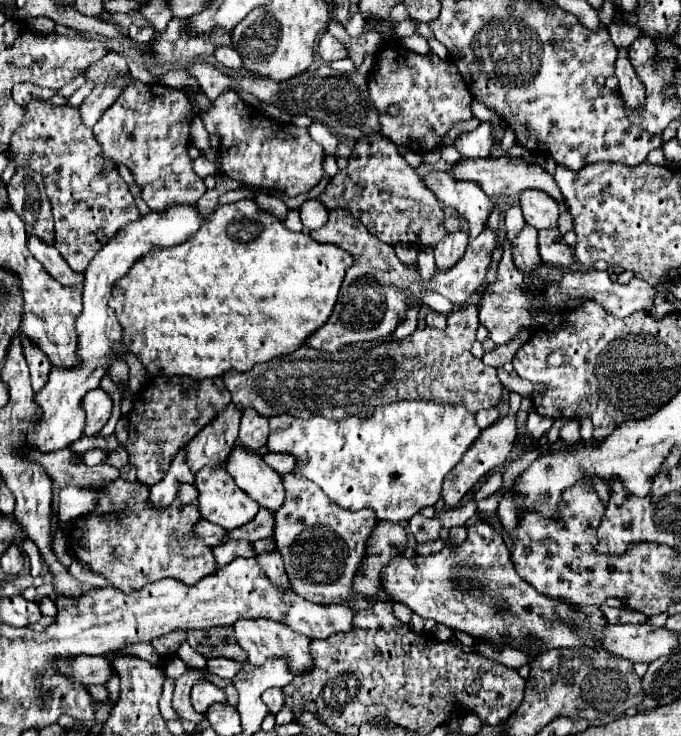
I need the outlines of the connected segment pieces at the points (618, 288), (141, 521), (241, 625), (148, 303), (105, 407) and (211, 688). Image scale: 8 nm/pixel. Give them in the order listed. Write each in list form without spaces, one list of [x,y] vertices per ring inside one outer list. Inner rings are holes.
[[[588,269],[588,271],[574,271],[574,273],[566,273],[564,279],[560,283],[552,283],[542,291],[544,301],[550,307],[556,305],[564,305],[568,301],[596,301],[598,305],[602,305],[604,311],[608,311],[614,317],[628,317],[634,311],[646,311],[648,307],[652,307],[652,301],[656,297],[656,289],[646,285],[646,281],[642,279],[632,279],[628,285],[620,285],[620,283],[612,283],[606,271],[596,271],[596,269]]]
[[[116,479],[94,491],[98,497],[96,509],[74,521],[70,545],[74,557],[86,563],[94,573],[104,575],[110,587],[132,593],[164,577],[194,585],[198,579],[216,571],[212,547],[192,531],[200,519],[196,505],[198,491],[194,485],[182,485],[174,503],[166,509],[154,509],[148,503],[150,491],[142,483]]]
[[[240,619],[234,623],[234,631],[240,647],[248,653],[248,661],[254,665],[262,665],[266,657],[290,657],[290,665],[294,665],[294,675],[302,673],[302,669],[310,665],[310,639],[294,633],[286,623],[274,619]]]
[[[246,199],[230,205],[218,205],[216,211],[204,221],[202,229],[190,241],[170,249],[152,249],[146,257],[142,257],[142,261],[136,261],[134,267],[120,281],[114,283],[114,295],[110,303],[122,325],[126,349],[130,349],[142,361],[148,377],[190,375],[194,379],[208,379],[208,377],[220,377],[228,369],[250,371],[252,365],[256,363],[266,363],[272,357],[278,357],[282,353],[292,353],[294,349],[302,347],[306,337],[328,321],[342,285],[342,277],[350,265],[352,265],[352,257],[344,249],[338,249],[336,245],[322,245],[314,241],[308,233],[288,231],[280,219],[276,219],[272,213],[260,211],[252,199]]]
[[[92,389],[90,393],[86,393],[86,397],[82,399],[82,409],[86,413],[86,425],[84,425],[84,435],[92,437],[96,435],[106,421],[110,419],[112,413],[112,399],[108,393],[104,393],[102,389]]]
[[[196,681],[192,687],[192,707],[198,713],[206,713],[212,703],[226,703],[226,693],[210,681]]]

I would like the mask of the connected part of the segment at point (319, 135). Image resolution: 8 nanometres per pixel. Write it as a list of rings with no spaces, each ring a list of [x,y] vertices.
[[[312,123],[310,125],[310,135],[312,135],[312,139],[314,141],[318,141],[322,147],[324,147],[324,151],[326,151],[326,155],[336,155],[336,149],[338,149],[338,139],[322,125],[322,123]]]

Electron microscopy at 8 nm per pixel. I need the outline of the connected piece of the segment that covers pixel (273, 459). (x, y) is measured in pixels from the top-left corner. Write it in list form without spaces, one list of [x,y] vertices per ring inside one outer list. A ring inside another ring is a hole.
[[[270,451],[264,455],[264,461],[282,476],[294,470],[297,459],[290,453],[272,453]]]

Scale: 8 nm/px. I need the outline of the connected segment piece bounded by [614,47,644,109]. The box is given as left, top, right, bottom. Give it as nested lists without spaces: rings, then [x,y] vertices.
[[[620,47],[618,49],[618,59],[616,59],[616,73],[614,73],[620,81],[620,93],[624,97],[624,103],[630,109],[636,109],[640,105],[644,105],[644,89],[638,81],[638,75],[634,71],[634,67],[630,65],[630,57],[628,57],[628,47]]]

